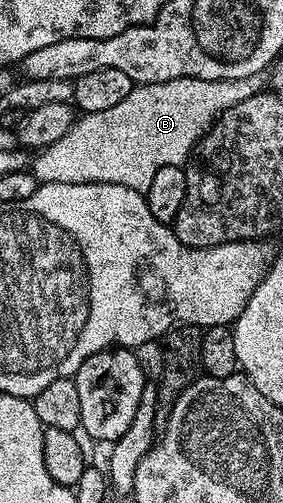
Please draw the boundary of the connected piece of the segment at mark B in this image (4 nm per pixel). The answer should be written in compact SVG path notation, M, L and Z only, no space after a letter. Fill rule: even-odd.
M261 73L237 80L199 80L183 76L170 82L137 84L116 106L81 115L73 123L72 131L35 155L30 171L40 184L117 184L135 192L147 193L150 181L154 179L154 174L158 174L158 170L162 170L162 166L187 165L192 147L216 123L219 116L230 106L256 95L265 84L265 77Z

